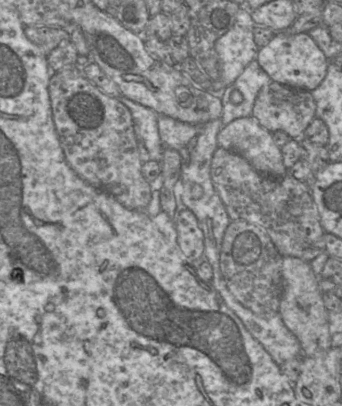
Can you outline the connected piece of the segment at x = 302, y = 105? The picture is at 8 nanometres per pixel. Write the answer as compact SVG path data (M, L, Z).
M272 81L258 93L251 116L270 132L283 131L301 139L316 117L316 102L311 91Z

